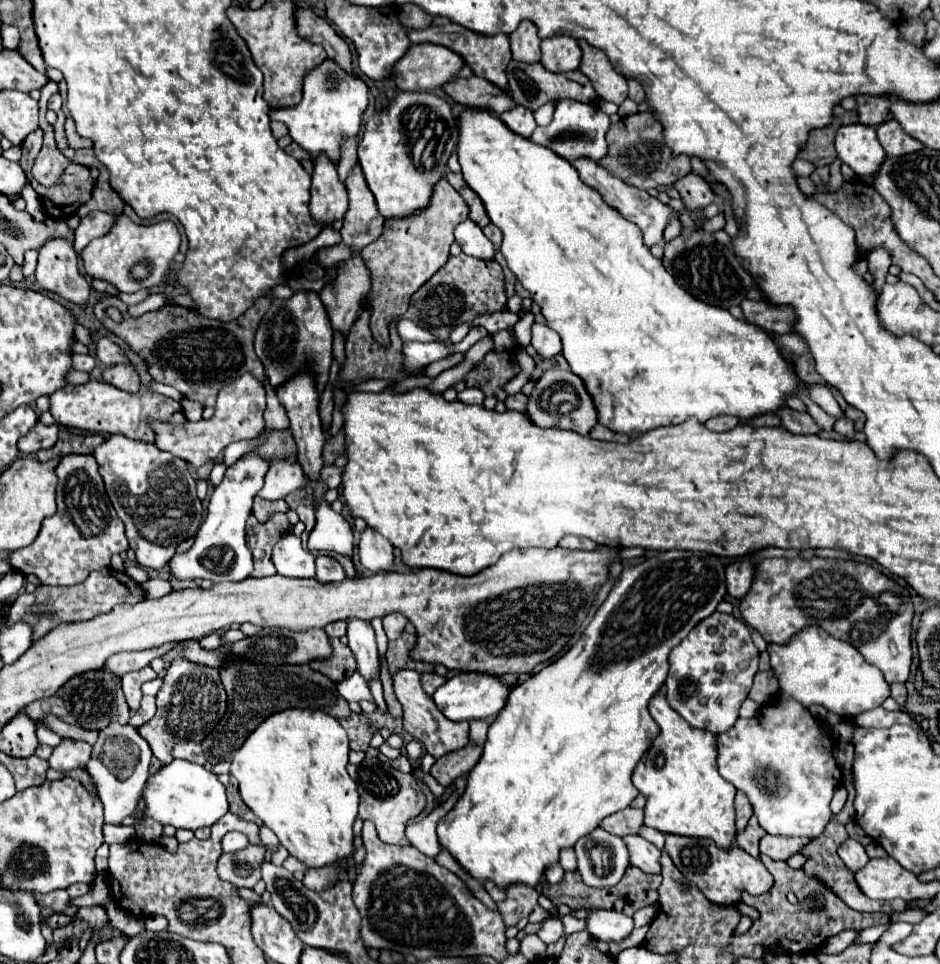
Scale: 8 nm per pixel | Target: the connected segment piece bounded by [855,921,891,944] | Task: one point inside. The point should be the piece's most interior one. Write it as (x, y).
(870, 935)

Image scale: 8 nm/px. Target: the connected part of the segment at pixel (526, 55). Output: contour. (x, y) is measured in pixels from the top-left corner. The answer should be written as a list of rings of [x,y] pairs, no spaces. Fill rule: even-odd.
[[[530,20],[520,22],[520,26],[510,34],[510,44],[514,60],[526,64],[540,60],[540,36],[538,28]]]

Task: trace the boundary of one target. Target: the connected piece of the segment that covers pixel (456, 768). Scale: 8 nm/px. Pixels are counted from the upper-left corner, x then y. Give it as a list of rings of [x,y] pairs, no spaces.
[[[468,742],[468,746],[464,746],[462,750],[454,750],[450,754],[440,756],[430,770],[430,776],[434,776],[442,786],[450,786],[460,774],[470,772],[470,768],[478,762],[480,752],[482,746]]]

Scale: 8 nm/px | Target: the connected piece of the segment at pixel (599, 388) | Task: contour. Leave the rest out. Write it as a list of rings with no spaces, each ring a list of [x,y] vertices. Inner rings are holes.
[[[466,108],[458,116],[456,152],[458,152],[458,160],[462,166],[462,174],[464,174],[466,184],[480,196],[480,200],[486,206],[490,222],[496,224],[504,234],[500,252],[506,258],[508,268],[514,272],[514,276],[520,280],[520,284],[532,294],[532,300],[540,306],[540,310],[546,318],[546,324],[560,334],[562,346],[564,346],[562,354],[568,360],[570,370],[586,382],[586,388],[590,390],[590,394],[594,398],[600,424],[604,424],[612,430],[618,430],[618,432],[626,432],[626,434],[632,434],[632,432],[642,434],[642,432],[656,428],[660,424],[684,422],[690,416],[698,418],[700,422],[706,422],[708,418],[718,416],[718,414],[732,414],[732,416],[738,416],[740,420],[746,420],[746,418],[766,414],[766,412],[772,412],[772,410],[784,406],[784,396],[790,392],[796,392],[798,376],[792,370],[792,366],[780,356],[780,352],[774,346],[774,342],[770,340],[770,336],[764,330],[750,326],[744,320],[736,320],[728,310],[708,306],[708,304],[696,300],[694,296],[690,296],[686,290],[682,290],[674,282],[674,278],[666,272],[662,262],[650,254],[650,248],[642,242],[642,234],[640,234],[638,226],[624,220],[612,206],[606,206],[604,198],[592,186],[582,184],[576,168],[570,162],[566,162],[566,158],[558,158],[558,154],[550,152],[548,146],[538,146],[538,144],[530,142],[528,138],[522,138],[522,136],[510,132],[508,126],[502,124],[502,120],[496,114],[490,114],[490,110],[466,110]]]

